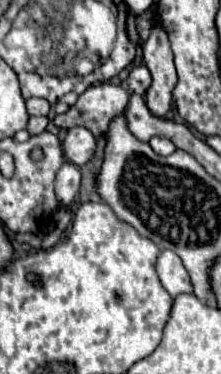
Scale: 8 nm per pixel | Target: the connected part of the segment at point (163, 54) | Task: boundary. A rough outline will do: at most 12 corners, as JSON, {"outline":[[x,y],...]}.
{"outline":[[152,28],[142,52],[152,74],[144,100],[154,116],[170,110],[176,68],[168,36]]}

